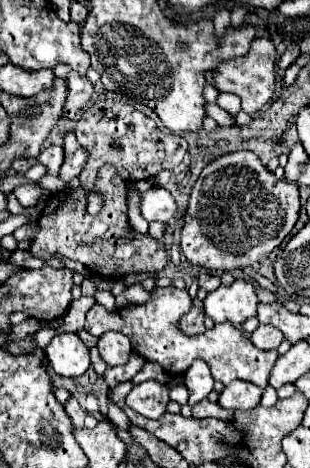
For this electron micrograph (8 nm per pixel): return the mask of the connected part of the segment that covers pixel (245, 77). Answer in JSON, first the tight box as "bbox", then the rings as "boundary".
{"bbox":[214,37,276,115],"boundary":[[[256,37],[250,45],[250,51],[242,57],[232,57],[232,61],[222,61],[214,71],[214,87],[218,91],[228,91],[234,93],[242,99],[242,111],[248,115],[254,115],[262,111],[274,95],[274,85],[276,85],[276,49],[270,39]]]}

